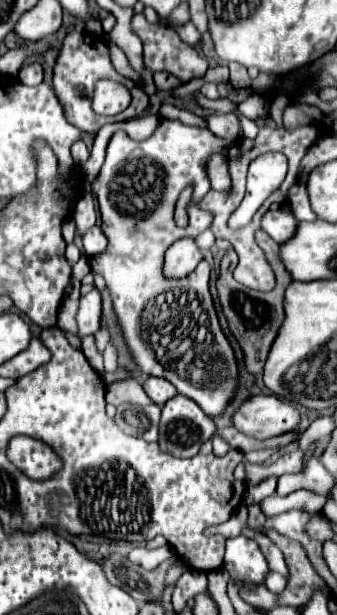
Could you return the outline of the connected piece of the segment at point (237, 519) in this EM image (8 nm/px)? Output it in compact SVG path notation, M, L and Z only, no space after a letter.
M240 505L226 523L222 523L220 527L208 527L206 533L208 533L208 535L224 535L226 539L228 539L228 537L236 537L236 535L240 535L240 531L246 527L246 517L248 517L246 505Z

